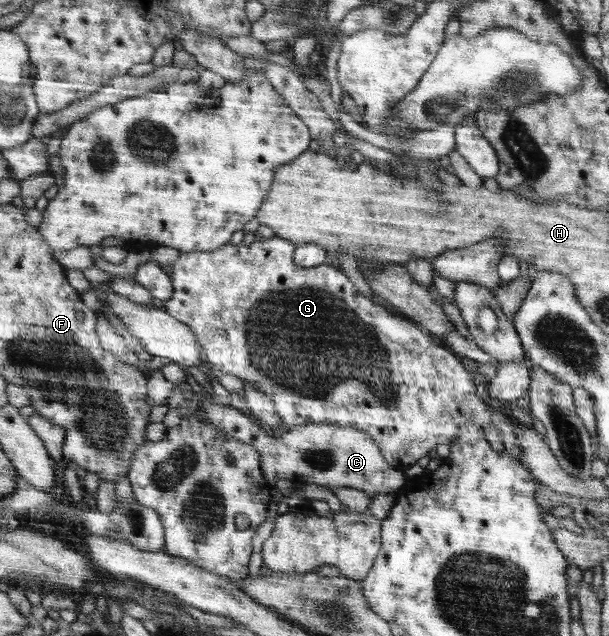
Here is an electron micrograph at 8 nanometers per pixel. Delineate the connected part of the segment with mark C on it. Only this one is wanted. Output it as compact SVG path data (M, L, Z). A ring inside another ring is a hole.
M209 396L202 402L208 421L218 425L229 437L234 437L251 447L258 447L261 469L265 479L275 487L290 482L303 481L327 488L355 488L369 495L390 493L398 490L406 480L404 472L391 467L375 441L369 435L335 423L311 423L287 429L279 438L253 422L247 414L231 406L219 405Z

